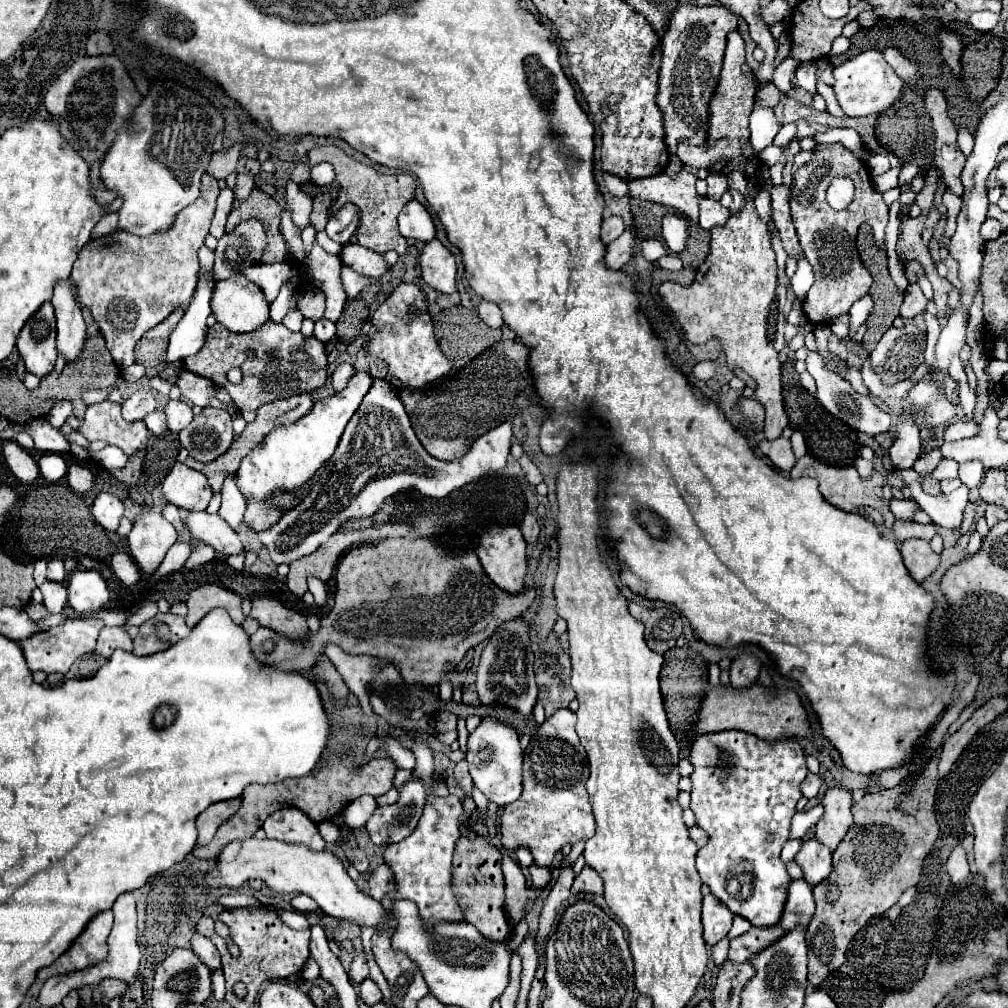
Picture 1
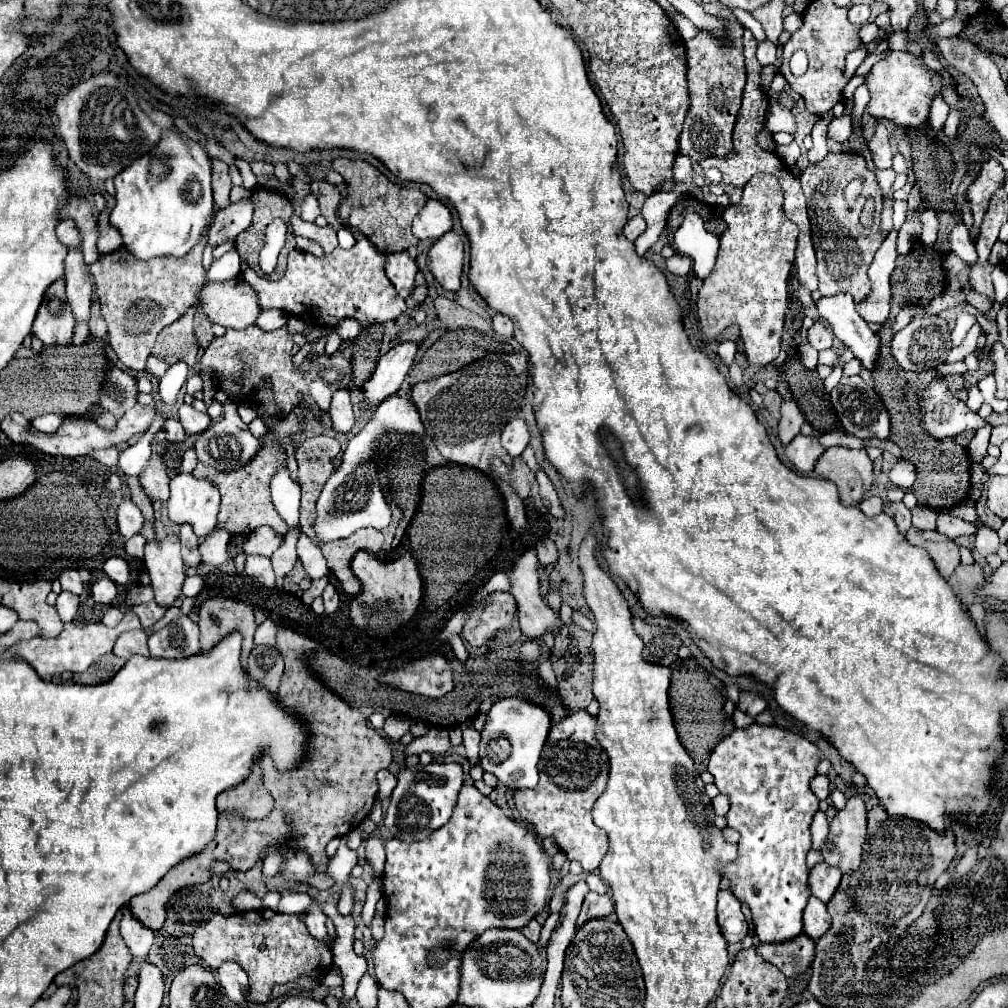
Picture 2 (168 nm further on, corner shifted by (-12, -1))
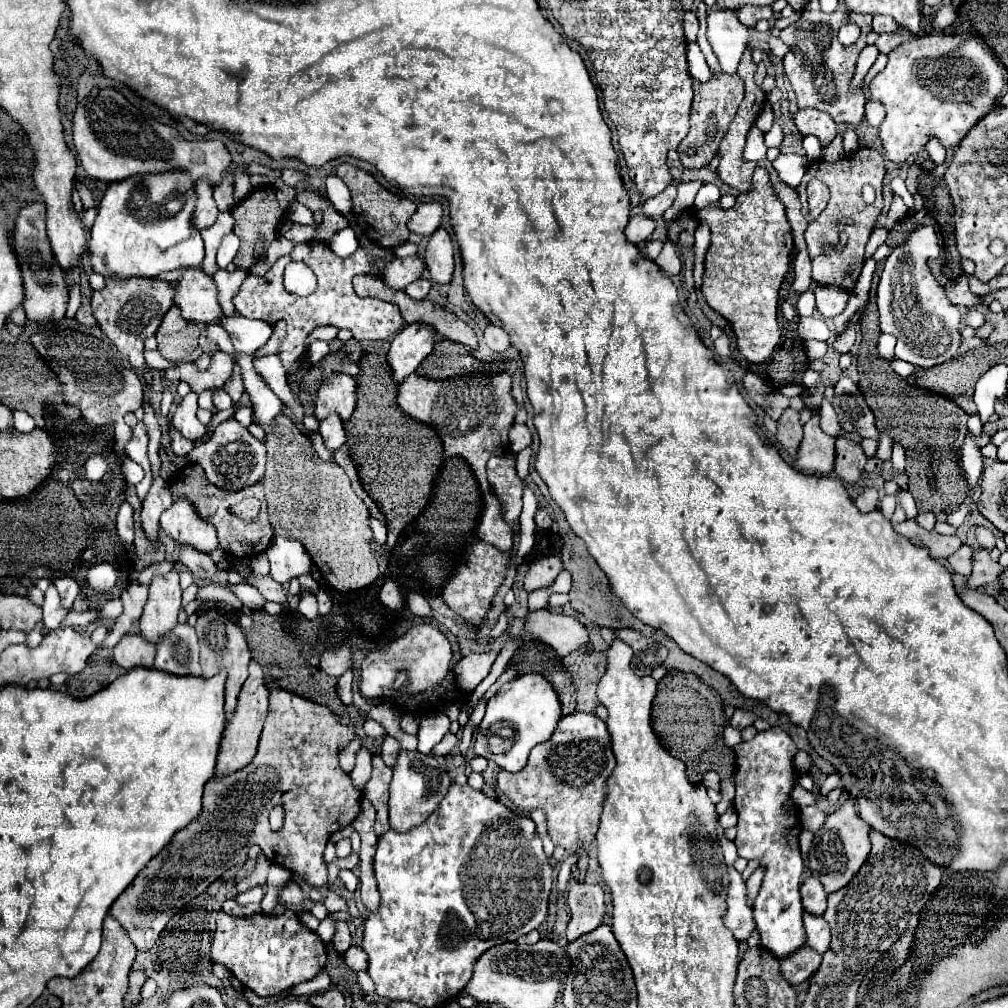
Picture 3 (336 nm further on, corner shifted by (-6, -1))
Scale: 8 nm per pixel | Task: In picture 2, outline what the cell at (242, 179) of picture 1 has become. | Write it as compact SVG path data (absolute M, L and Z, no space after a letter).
M240 201L232 203L224 211L218 211L214 215L210 233L208 233L208 245L218 247L226 241L236 241L236 237L252 223L252 203Z

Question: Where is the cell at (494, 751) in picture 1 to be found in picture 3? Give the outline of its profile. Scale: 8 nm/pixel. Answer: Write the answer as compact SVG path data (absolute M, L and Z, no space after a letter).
M522 675L506 683L494 697L490 697L486 715L476 731L474 753L496 763L500 769L518 773L526 767L528 753L542 741L550 739L556 723L560 719L560 701L552 685L540 675Z

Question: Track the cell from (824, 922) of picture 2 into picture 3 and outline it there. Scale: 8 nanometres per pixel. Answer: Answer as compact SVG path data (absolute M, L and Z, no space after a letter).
M804 911L804 929L806 929L806 945L814 951L824 953L830 945L830 927L822 915L812 915Z

